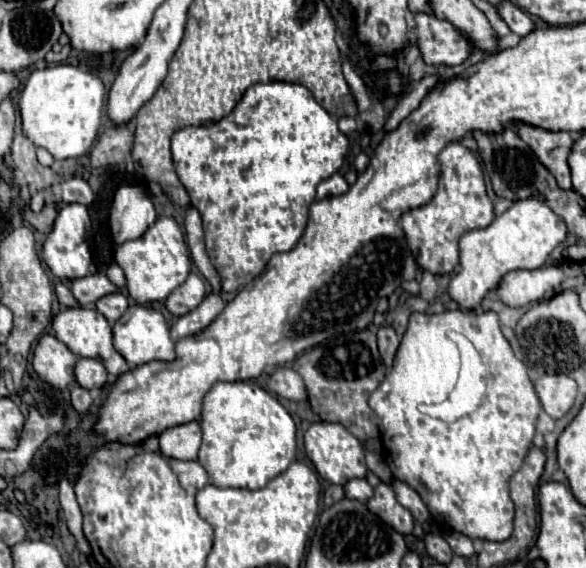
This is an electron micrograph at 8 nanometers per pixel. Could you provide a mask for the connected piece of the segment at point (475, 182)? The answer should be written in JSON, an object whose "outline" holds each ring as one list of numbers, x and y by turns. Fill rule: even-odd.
{"outline":[[450,142,440,154,440,180,434,198,400,218,408,246,420,268,432,274,450,274,458,266,458,240,464,232,486,228,495,218,492,200,484,186,484,174,478,158,460,142]]}

